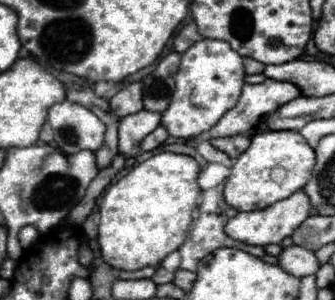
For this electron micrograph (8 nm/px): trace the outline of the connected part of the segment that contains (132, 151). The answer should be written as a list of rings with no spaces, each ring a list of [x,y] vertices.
[[[135,112],[131,116],[125,116],[119,124],[119,152],[125,156],[137,156],[139,150],[139,142],[151,134],[161,122],[161,114],[159,112]]]

